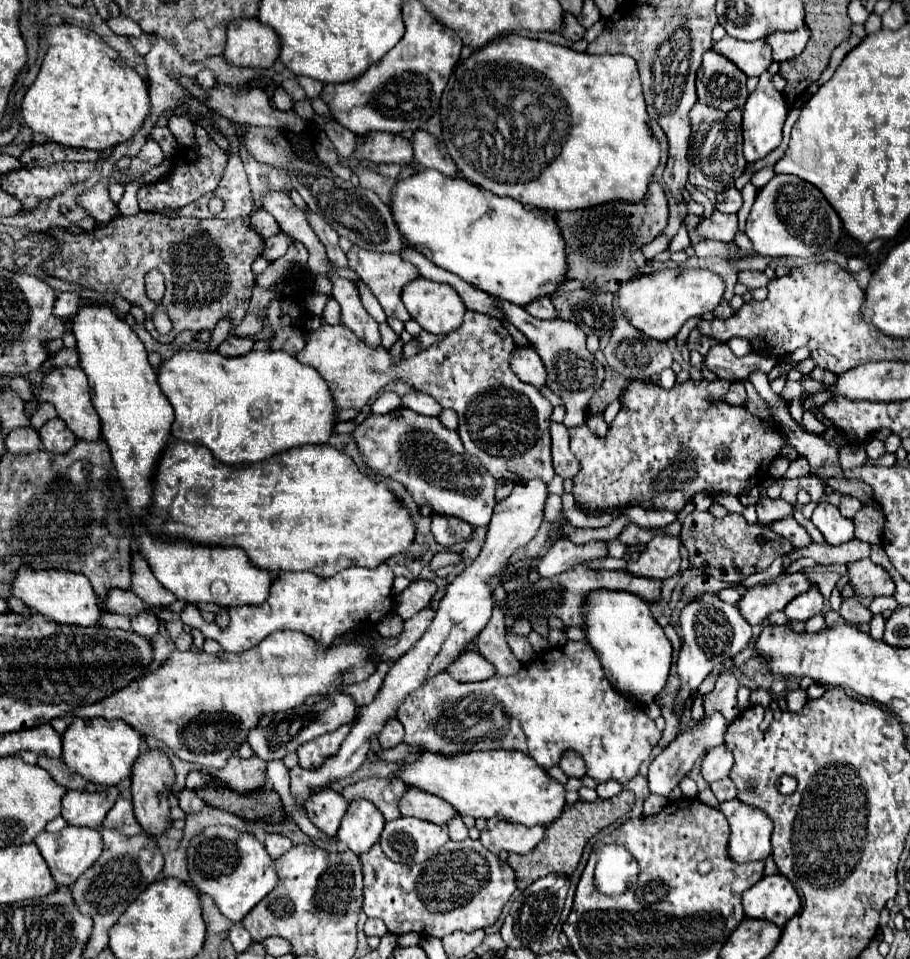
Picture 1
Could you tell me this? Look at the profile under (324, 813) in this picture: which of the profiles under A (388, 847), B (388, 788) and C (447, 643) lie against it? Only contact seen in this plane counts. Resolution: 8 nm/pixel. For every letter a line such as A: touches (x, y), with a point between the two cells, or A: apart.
A: apart
B: touches (343, 797)
C: touches (313, 793)

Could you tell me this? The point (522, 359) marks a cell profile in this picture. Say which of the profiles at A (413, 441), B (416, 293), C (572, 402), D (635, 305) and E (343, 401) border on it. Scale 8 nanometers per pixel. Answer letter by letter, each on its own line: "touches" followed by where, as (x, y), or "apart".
A: apart
B: apart
C: touches (542, 363)
D: apart
E: touches (519, 377)

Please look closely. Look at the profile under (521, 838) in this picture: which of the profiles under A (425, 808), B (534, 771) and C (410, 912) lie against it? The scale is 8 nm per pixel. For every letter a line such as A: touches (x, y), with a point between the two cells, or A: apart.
A: apart
B: touches (516, 822)
C: touches (487, 849)

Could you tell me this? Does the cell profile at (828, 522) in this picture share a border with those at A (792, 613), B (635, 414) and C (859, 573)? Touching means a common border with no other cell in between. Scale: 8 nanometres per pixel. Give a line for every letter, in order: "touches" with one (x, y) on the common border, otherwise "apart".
A: apart
B: apart
C: apart

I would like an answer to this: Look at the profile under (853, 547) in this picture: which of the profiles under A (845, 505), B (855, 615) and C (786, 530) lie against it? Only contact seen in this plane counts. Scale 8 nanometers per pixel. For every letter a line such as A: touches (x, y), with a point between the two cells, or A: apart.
A: apart
B: apart
C: touches (804, 546)

